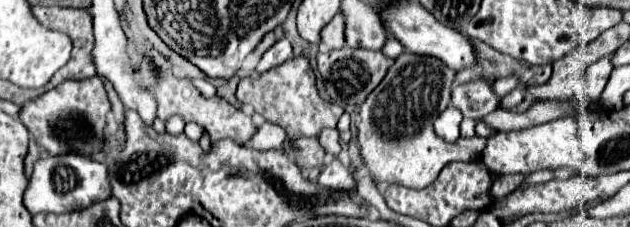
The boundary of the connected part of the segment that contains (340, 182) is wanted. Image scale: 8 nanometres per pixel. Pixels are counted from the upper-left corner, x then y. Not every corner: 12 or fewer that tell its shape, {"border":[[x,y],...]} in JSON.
{"border":[[332,156],[318,178],[320,186],[356,186],[350,164]]}

